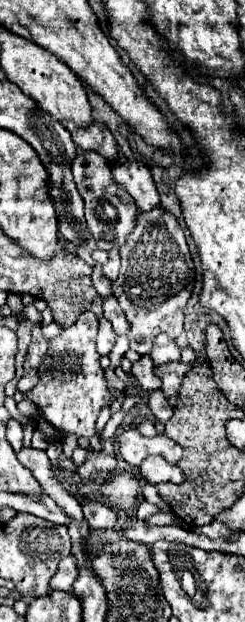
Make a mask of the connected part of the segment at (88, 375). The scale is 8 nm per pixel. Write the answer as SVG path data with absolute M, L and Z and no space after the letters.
M83 312L73 326L65 328L61 336L49 342L47 358L43 360L43 374L37 386L27 392L27 398L41 408L43 418L63 434L91 438L95 434L99 410L105 404L111 404L121 394L111 394L107 386L103 368L99 364L99 352L95 350L95 336L97 316L93 312Z

